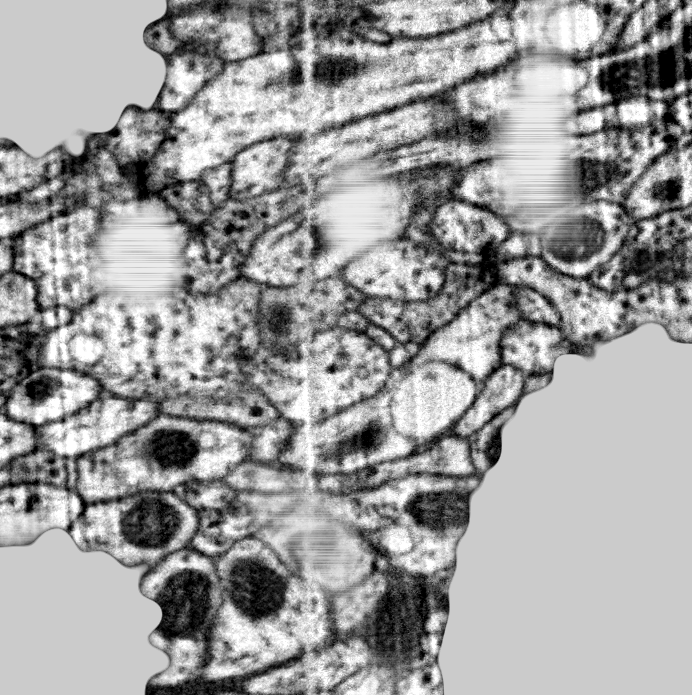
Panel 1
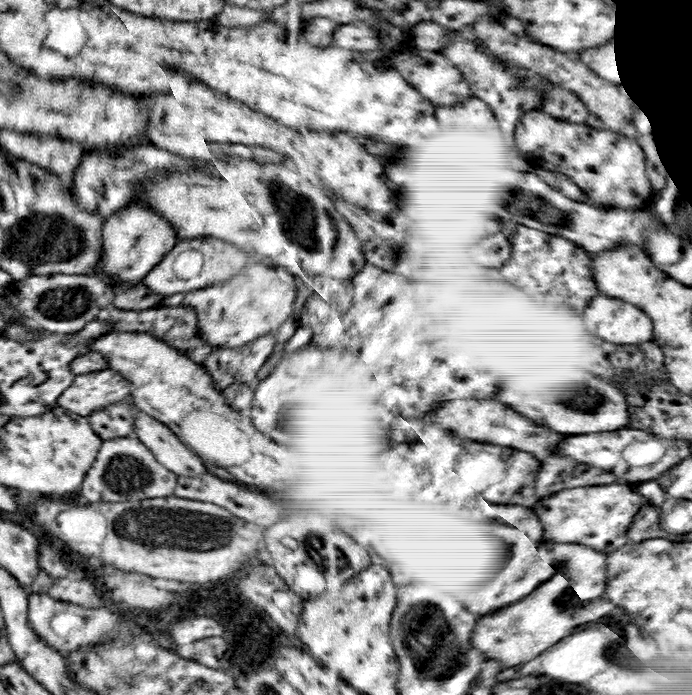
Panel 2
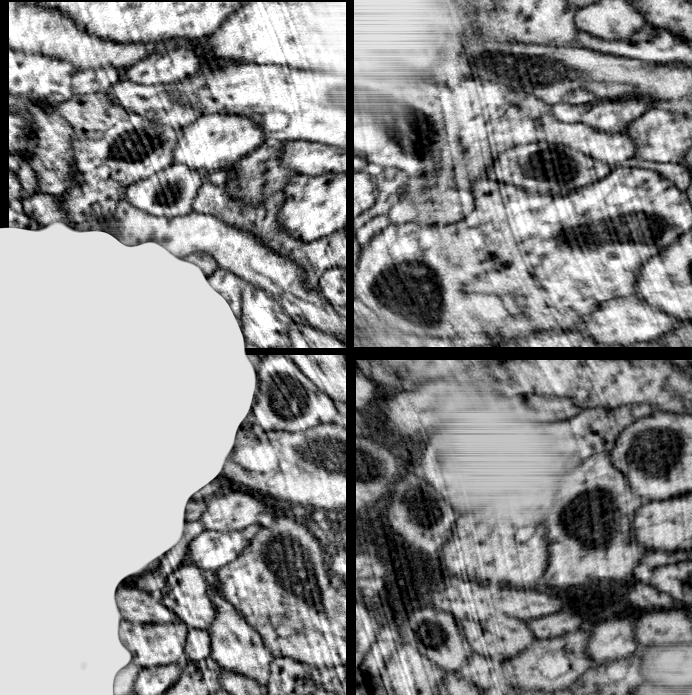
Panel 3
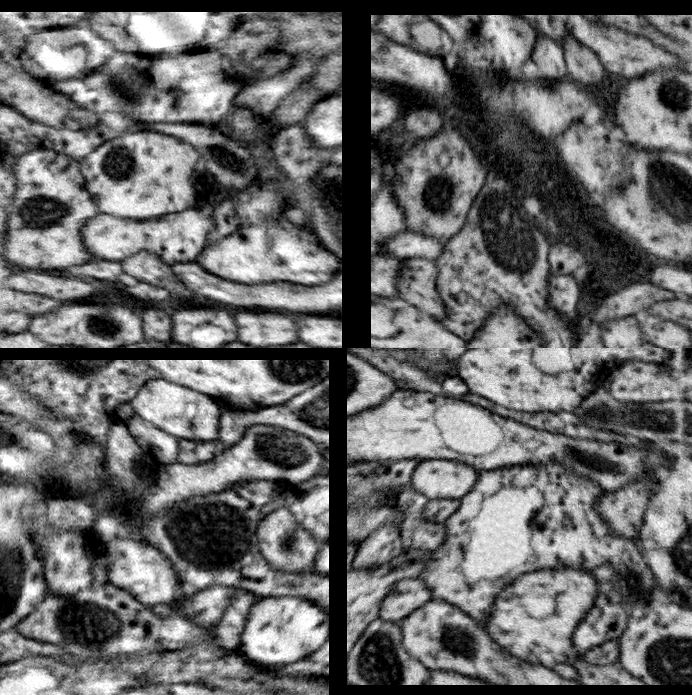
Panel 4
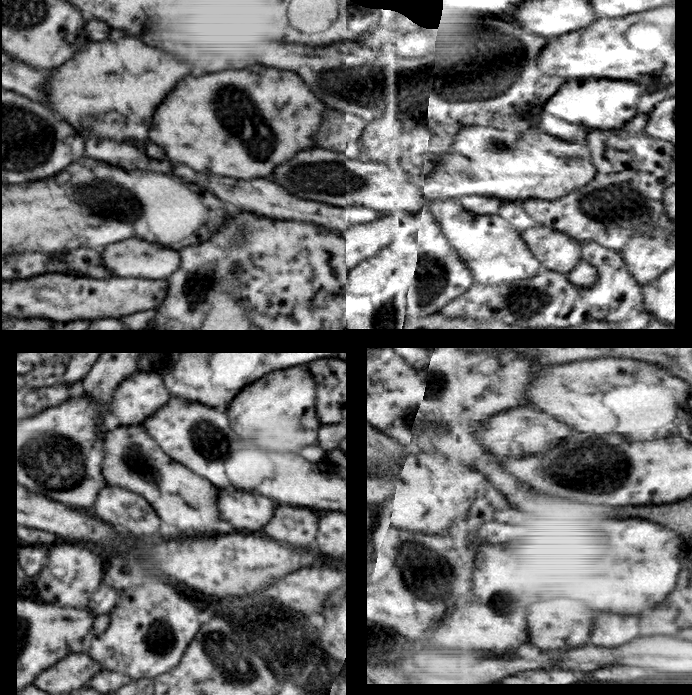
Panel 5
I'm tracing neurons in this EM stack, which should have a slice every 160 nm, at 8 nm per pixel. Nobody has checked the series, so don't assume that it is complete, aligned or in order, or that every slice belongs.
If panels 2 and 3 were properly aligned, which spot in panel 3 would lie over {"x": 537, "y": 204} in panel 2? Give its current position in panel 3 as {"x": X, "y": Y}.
{"x": 683, "y": 84}

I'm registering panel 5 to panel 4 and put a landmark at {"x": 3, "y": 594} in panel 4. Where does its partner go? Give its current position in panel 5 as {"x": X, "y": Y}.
{"x": 437, "y": 269}

